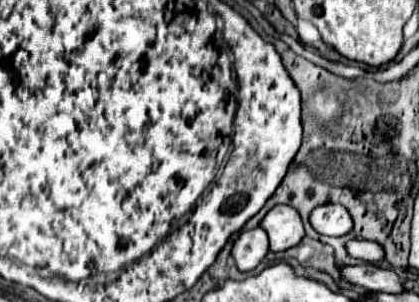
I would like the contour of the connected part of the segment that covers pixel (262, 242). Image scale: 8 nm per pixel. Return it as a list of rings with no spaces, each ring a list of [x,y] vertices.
[[[261,228],[255,230],[243,230],[237,242],[233,244],[233,260],[241,272],[255,270],[259,262],[267,256],[269,252],[269,238],[267,232]]]

